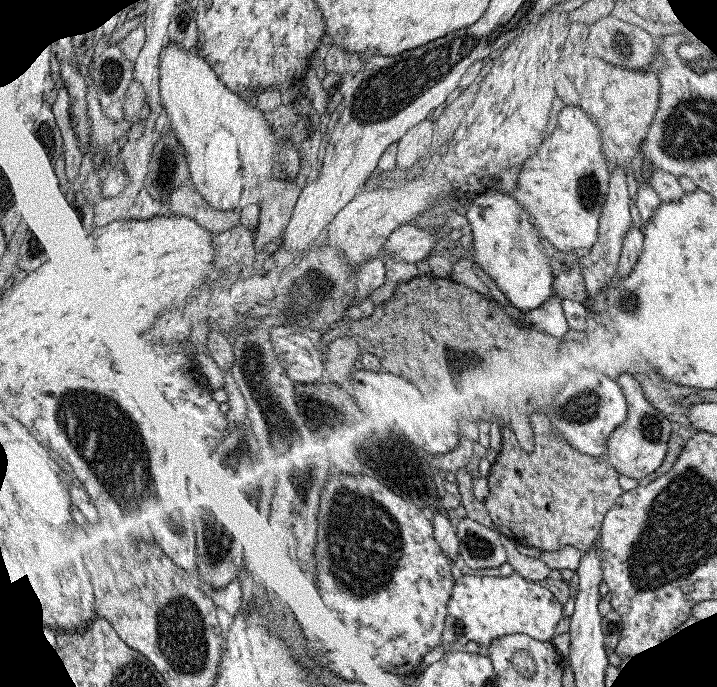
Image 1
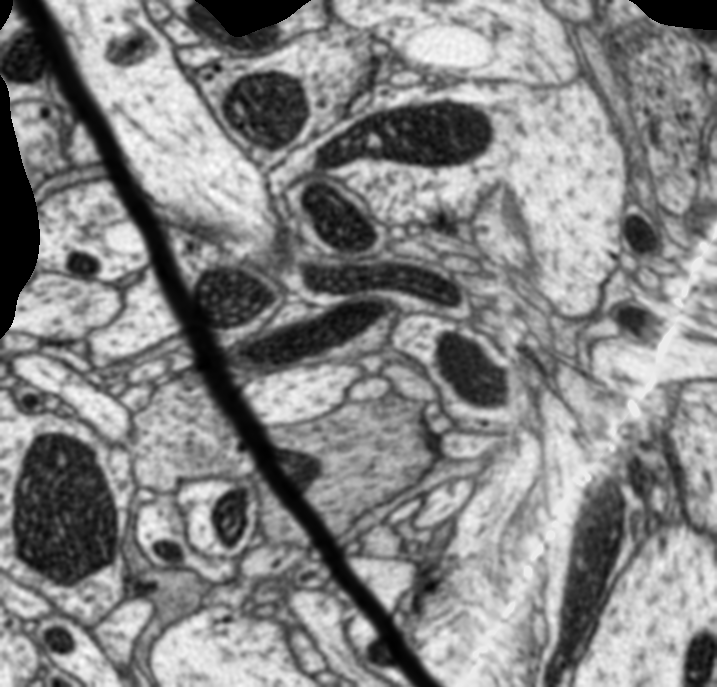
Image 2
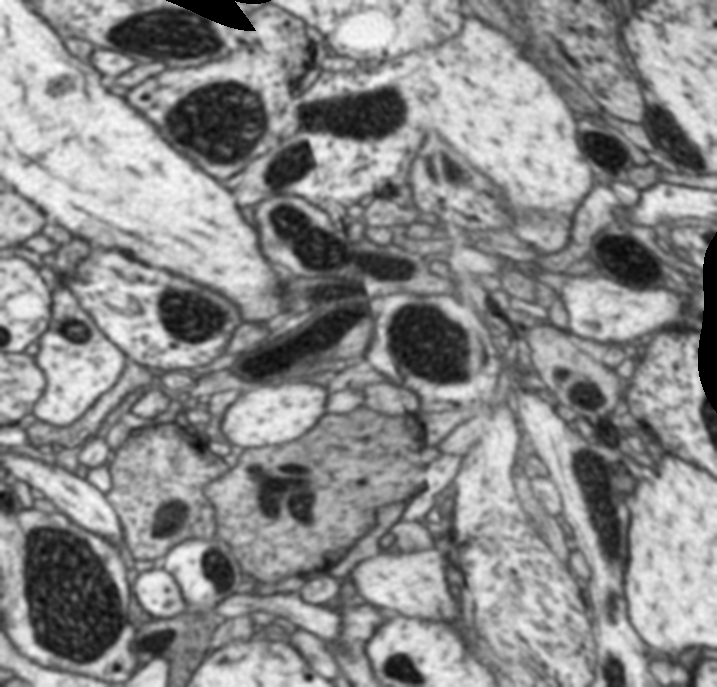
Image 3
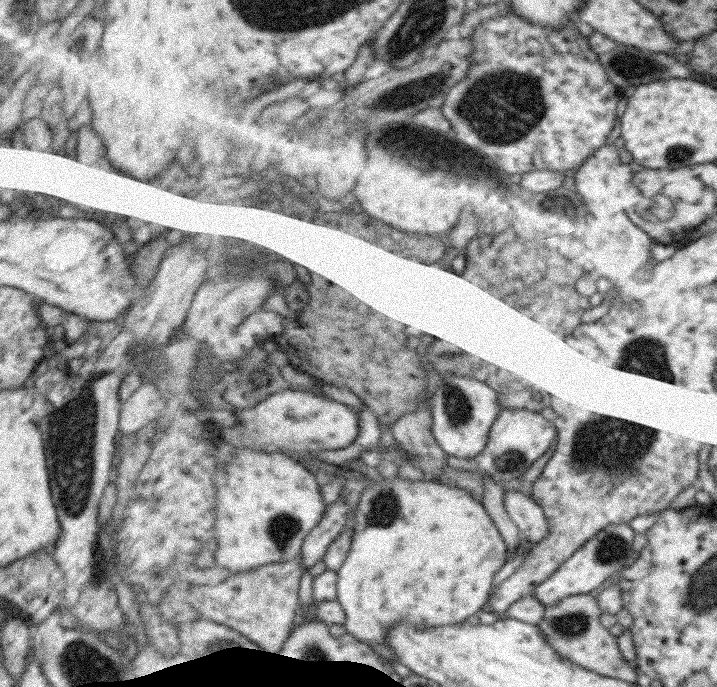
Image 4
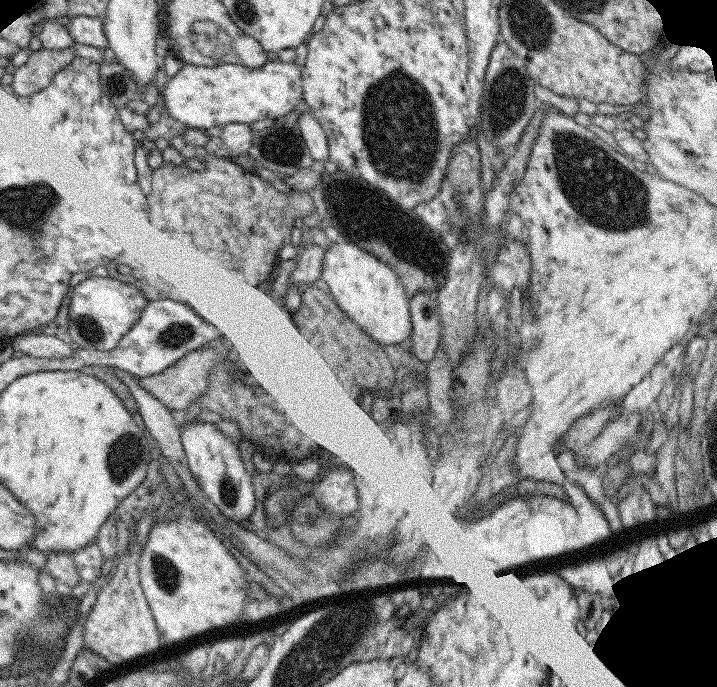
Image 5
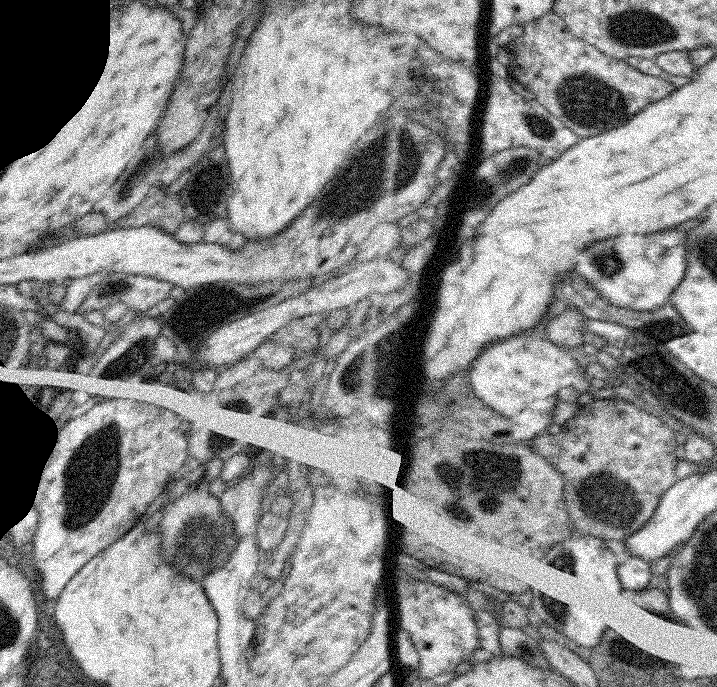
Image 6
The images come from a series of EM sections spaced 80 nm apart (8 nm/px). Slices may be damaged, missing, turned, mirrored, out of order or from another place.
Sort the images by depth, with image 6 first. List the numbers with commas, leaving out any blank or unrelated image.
6, 3, 2, 1, 4, 5

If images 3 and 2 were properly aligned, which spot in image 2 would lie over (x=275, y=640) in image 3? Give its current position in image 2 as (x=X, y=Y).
(x=256, y=624)

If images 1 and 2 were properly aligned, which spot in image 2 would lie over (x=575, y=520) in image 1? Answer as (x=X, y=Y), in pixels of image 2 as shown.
(x=158, y=423)

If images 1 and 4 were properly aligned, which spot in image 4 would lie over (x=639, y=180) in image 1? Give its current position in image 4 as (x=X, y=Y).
(x=312, y=590)

